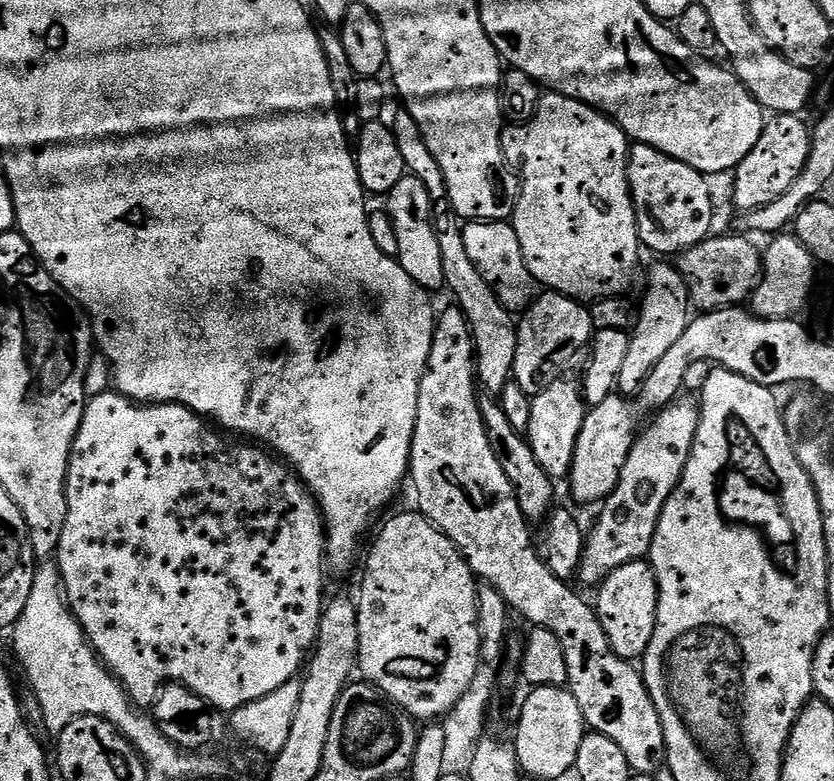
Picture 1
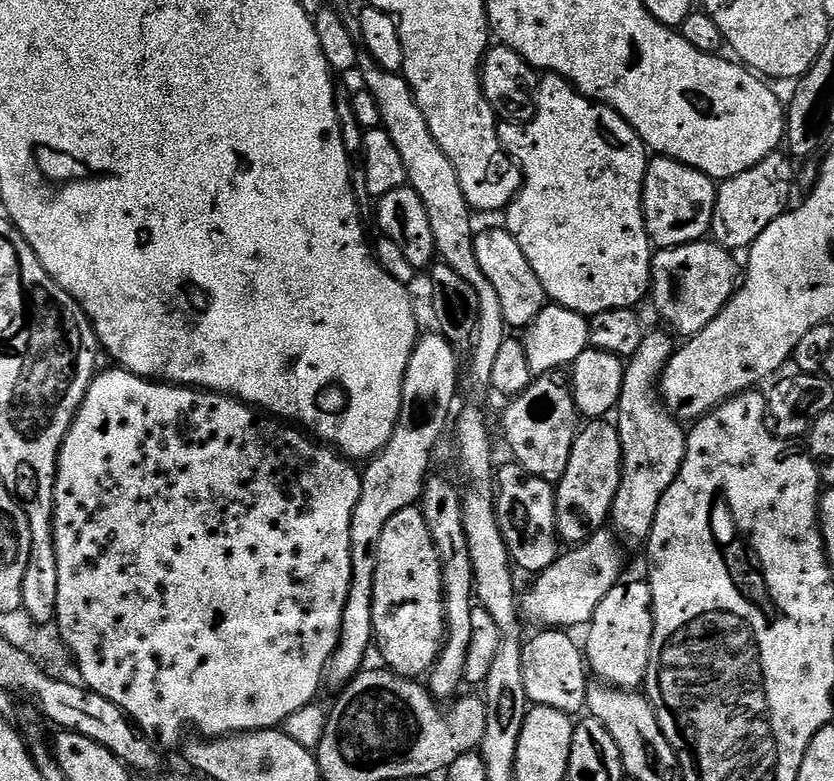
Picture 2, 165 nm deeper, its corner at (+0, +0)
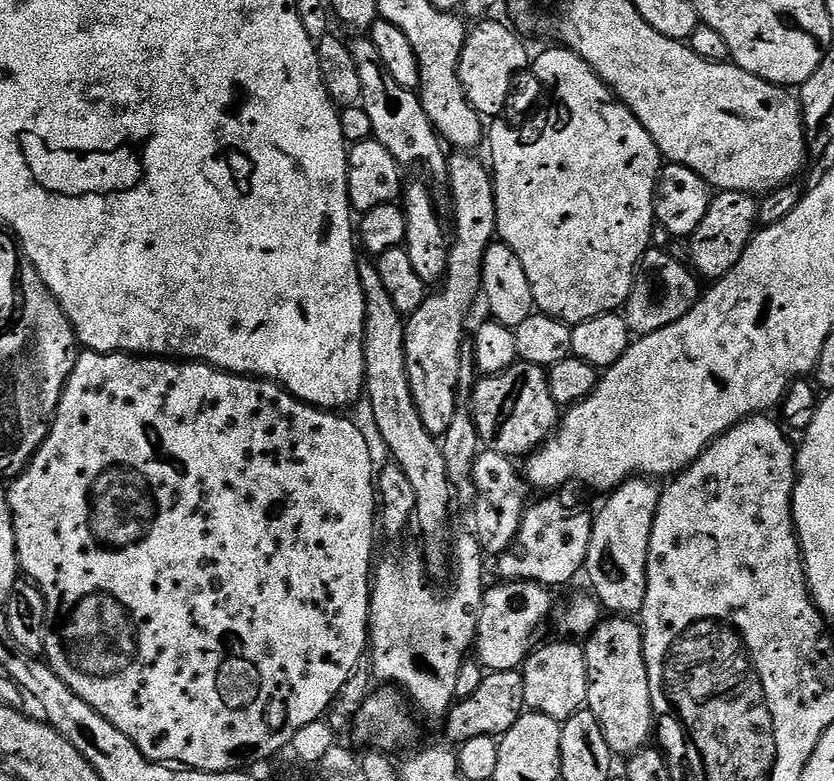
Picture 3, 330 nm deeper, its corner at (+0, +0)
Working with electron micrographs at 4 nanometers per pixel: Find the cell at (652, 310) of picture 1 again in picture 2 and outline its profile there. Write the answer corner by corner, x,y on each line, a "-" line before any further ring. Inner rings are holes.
649,331
635,354
627,357
620,400
614,412
614,427
622,446
622,470
610,524
632,544
643,545
647,541
658,502
678,474
688,445
685,429
680,429
681,421
668,411
654,391
654,381
663,373
674,351
673,337
664,332

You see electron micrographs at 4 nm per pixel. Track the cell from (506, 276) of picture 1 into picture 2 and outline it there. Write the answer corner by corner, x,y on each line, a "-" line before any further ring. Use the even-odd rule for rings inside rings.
503,227
477,231
474,236
474,254
478,254
478,266
482,266
482,274
490,278
490,286
494,286
498,299
502,301
505,325
509,329
527,329
546,307
546,297
542,282
538,282
538,274
530,270
530,262
526,262
526,254
522,254
518,242
514,242
512,235

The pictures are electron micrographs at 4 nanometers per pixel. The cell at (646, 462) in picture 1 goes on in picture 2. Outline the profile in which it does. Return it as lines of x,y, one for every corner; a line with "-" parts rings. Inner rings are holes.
597,530
583,543
569,547
557,556
545,572
535,577
536,585
525,596
523,593
523,615
540,624
536,626
548,630
572,630
575,624
587,625
598,602
602,602
621,579
620,548
615,539
617,537
611,531

